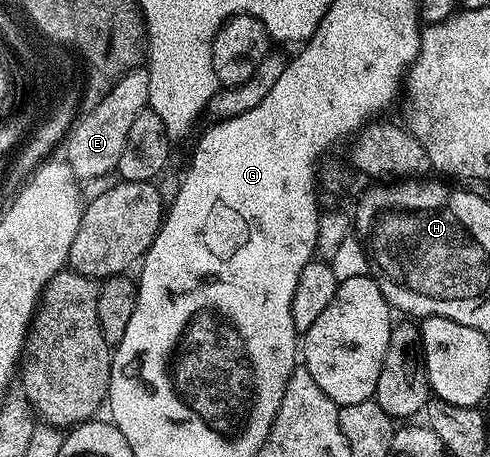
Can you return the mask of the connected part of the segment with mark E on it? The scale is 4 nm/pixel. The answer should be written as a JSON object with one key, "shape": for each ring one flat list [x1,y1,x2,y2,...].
{"shape":[[147,71,127,72,102,98,98,106,83,113,75,121,66,137,66,162,72,167,77,180,87,182,96,180,107,172,116,172,118,158,122,158,122,146,126,146,126,134,130,134,130,125,134,123,134,118,138,118,141,110,148,107,149,94,150,78]]}

